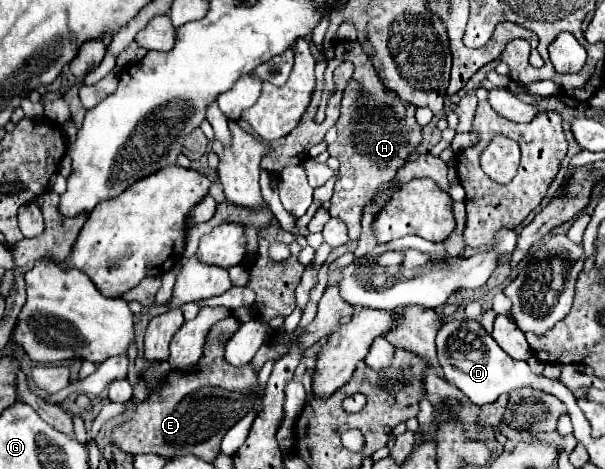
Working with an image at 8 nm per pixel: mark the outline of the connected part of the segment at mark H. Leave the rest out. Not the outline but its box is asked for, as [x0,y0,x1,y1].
[326,41,422,239]

